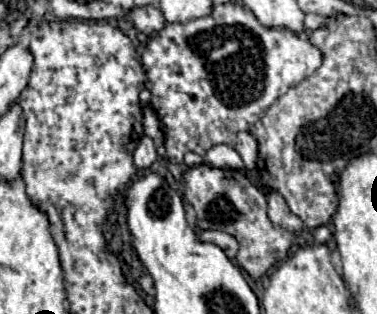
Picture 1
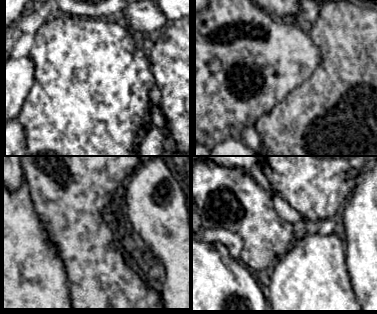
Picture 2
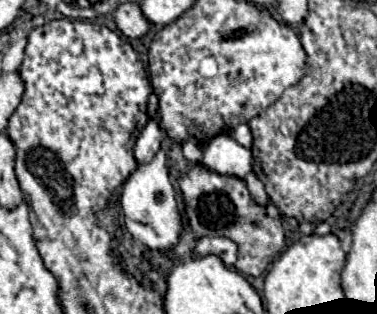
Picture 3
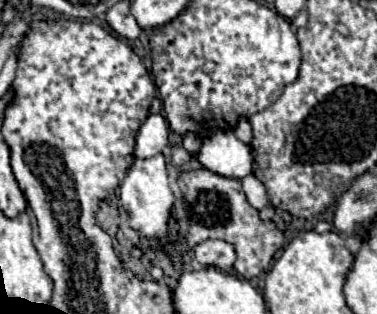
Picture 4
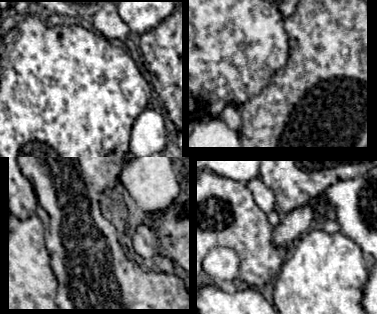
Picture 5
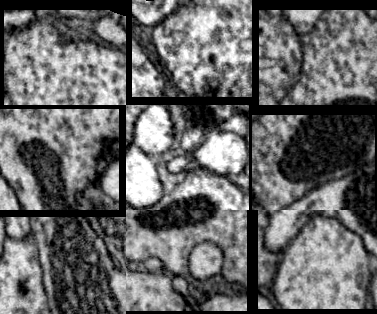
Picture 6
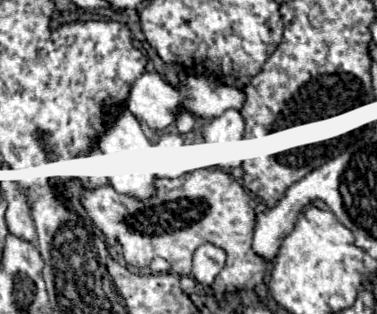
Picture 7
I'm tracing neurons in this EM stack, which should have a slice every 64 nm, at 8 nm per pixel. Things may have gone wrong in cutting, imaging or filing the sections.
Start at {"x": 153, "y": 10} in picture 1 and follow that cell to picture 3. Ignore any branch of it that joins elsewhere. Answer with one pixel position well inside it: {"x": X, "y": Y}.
{"x": 129, "y": 17}

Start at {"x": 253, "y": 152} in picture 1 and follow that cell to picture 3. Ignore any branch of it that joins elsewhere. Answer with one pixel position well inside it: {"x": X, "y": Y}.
{"x": 242, "y": 133}

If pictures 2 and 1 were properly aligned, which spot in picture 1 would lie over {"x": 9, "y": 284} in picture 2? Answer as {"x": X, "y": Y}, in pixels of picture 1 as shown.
{"x": 5, "y": 290}

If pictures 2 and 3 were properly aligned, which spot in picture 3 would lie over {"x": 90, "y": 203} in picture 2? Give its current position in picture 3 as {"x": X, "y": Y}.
{"x": 86, "y": 209}

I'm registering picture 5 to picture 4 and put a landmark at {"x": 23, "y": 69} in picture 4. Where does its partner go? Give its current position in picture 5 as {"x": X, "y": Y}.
{"x": 16, "y": 70}

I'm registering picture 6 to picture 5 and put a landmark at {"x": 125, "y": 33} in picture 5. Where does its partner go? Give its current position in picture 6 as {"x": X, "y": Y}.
{"x": 138, "y": 24}

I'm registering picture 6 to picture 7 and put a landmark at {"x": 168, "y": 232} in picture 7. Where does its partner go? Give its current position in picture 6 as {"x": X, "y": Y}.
{"x": 165, "y": 229}

